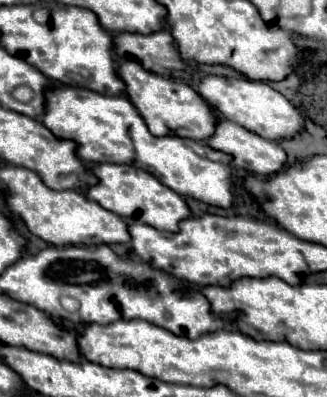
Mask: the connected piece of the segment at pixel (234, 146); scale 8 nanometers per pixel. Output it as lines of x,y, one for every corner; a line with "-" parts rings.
220,117
214,135
206,139
206,145
228,153
232,157
232,167
242,167
258,175
272,175
282,171
286,153
270,139
264,139
244,127

